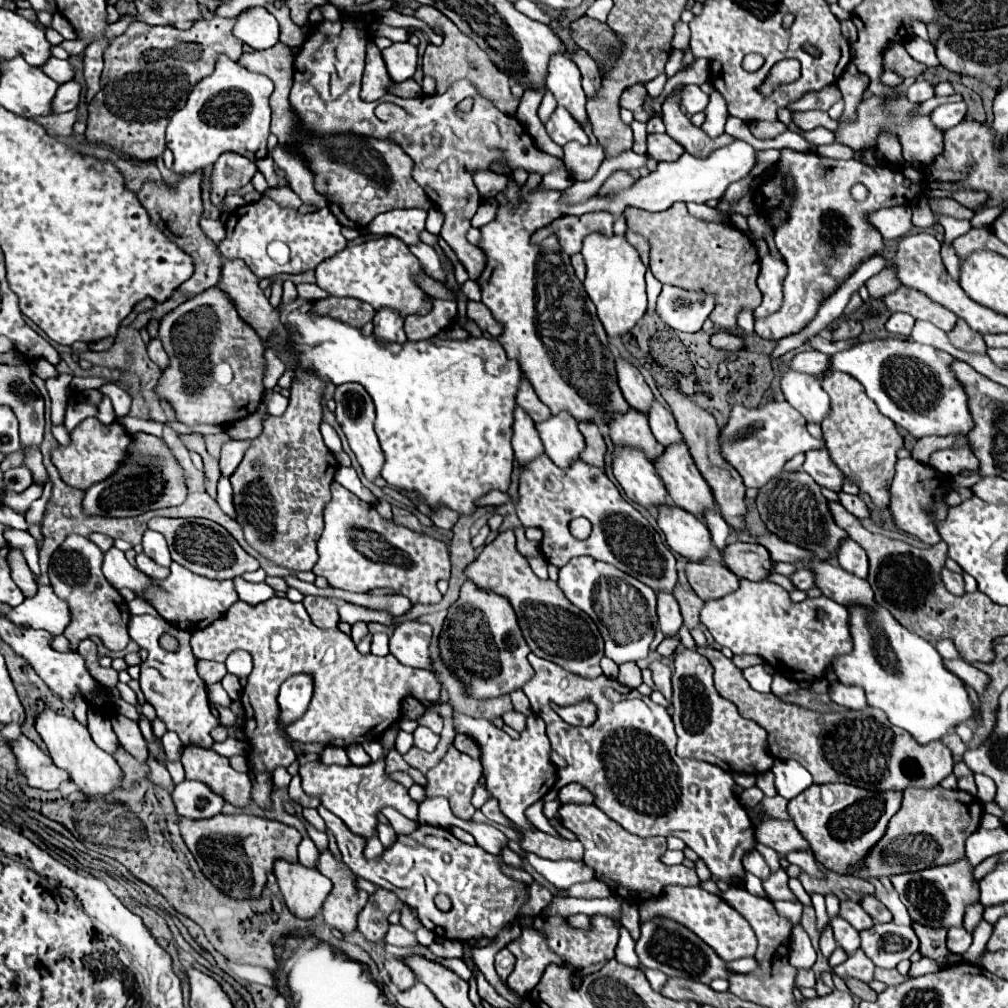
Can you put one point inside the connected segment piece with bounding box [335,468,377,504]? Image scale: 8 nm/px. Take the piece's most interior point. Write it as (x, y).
(346, 477)

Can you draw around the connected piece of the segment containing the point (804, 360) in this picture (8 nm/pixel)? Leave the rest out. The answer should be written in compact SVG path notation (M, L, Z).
M817 350L801 352L793 358L791 368L797 372L805 372L805 374L821 378L821 372L825 372L825 368L829 368L829 356L825 356L823 352L817 352Z

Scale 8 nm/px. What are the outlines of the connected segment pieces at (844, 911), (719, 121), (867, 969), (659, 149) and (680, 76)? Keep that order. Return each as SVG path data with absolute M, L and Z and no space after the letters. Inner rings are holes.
M843 900L841 901L841 910L839 910L839 916L845 918L855 930L865 930L865 928L873 928L873 918L853 900Z
M711 92L711 102L709 106L705 108L705 122L701 126L701 130L715 138L715 136L721 136L723 134L723 126L725 126L725 120L727 120L729 112L725 108L725 100L719 92Z
M861 948L853 952L843 964L833 968L833 972L837 972L837 976L841 978L857 978L867 984L873 980L873 970L875 970L873 962L865 956L865 952L861 952Z
M651 134L647 146L647 154L657 162L675 162L685 152L685 148L667 134Z
M697 58L691 66L678 71L673 77L666 82L663 92L655 99L652 107L657 116L662 116L662 104L676 85L679 84L696 84L698 86L707 82L710 78L709 61L705 58Z

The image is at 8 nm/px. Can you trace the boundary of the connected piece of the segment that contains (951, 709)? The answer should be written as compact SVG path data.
M849 604L847 610L853 650L833 660L839 682L861 686L867 704L883 710L895 726L907 730L919 744L941 740L945 732L971 718L973 704L963 682L945 670L941 656L931 642L903 628L889 610L879 604L873 608Z

